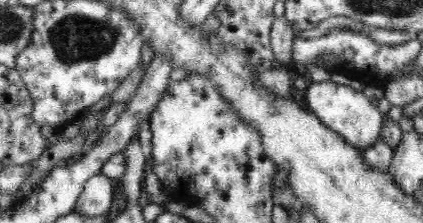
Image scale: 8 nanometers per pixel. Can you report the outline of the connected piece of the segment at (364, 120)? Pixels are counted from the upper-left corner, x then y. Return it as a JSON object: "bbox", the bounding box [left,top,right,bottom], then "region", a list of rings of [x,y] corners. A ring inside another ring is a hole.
{"bbox":[306,80,385,150],"region":[[[329,80],[323,81],[323,83],[313,82],[307,88],[306,99],[311,112],[351,146],[364,150],[381,139],[382,127],[384,126],[383,118],[385,116],[377,106],[373,105],[372,98],[367,97],[363,92],[357,91],[349,85],[338,85]]]}

